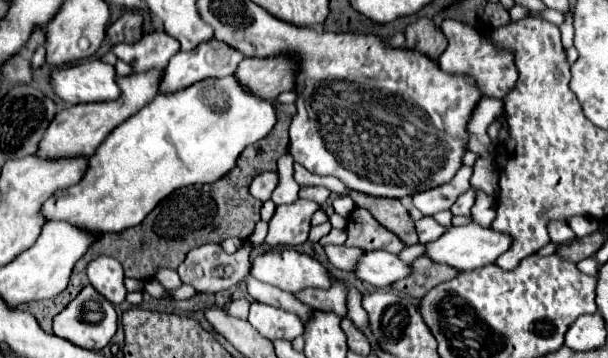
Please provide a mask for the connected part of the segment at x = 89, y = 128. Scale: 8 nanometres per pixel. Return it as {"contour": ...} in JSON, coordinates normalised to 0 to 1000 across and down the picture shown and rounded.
{"contour":[[[265,196],[248,201],[215,201],[212,212],[192,218],[192,240],[202,246],[199,268],[192,279],[179,285],[146,285],[146,291],[127,291],[110,307],[100,307],[90,335],[81,346],[74,385],[64,402],[64,436],[71,441],[104,441],[104,436],[153,436],[156,419],[166,408],[166,397],[212,324],[229,313],[242,285],[248,285],[262,263],[262,212]]]}

